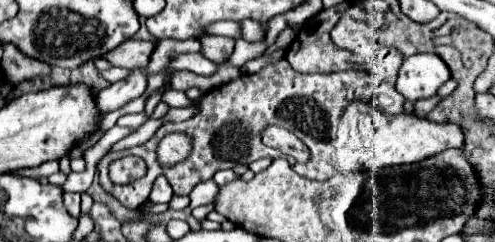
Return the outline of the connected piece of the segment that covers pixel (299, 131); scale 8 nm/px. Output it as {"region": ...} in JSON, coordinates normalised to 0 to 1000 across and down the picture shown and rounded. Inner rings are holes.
{"region":[[[772,198],[764,223],[764,264],[747,289],[699,289],[699,298],[671,298],[671,306],[606,306],[582,264],[582,248],[570,240],[566,256],[529,281],[521,306],[489,306],[485,322],[416,380],[400,430],[400,463],[384,496],[331,504],[299,587],[291,587],[275,612],[242,620],[242,628],[218,628],[194,686],[202,769],[263,868],[279,860],[303,810],[307,752],[323,719],[335,727],[335,744],[352,777],[356,810],[380,810],[400,752],[424,744],[440,702],[473,694],[477,678],[505,678],[533,645],[570,653],[574,636],[558,628],[554,612],[533,603],[525,579],[525,537],[541,512],[566,512],[566,521],[582,529],[586,545],[606,562],[606,579],[626,612],[626,661],[618,678],[574,645],[598,719],[630,736],[630,744],[663,744],[667,727],[675,727],[675,694],[655,661],[655,587],[671,579],[671,562],[679,562],[695,438],[703,438],[703,421],[715,421],[719,405],[727,405],[727,413],[776,455],[780,471],[812,471],[816,397],[808,380],[800,380],[800,355],[796,355],[808,264],[812,264],[812,231],[804,207]],[[347,545],[372,545],[372,554],[388,562],[388,636],[376,661],[368,661],[343,694],[331,694],[327,678],[319,678],[315,612],[327,587],[327,570]],[[259,636],[283,645],[295,669],[299,711],[295,711],[295,727],[287,727],[263,760],[230,760],[218,727],[218,686],[230,661],[251,653]]]}

